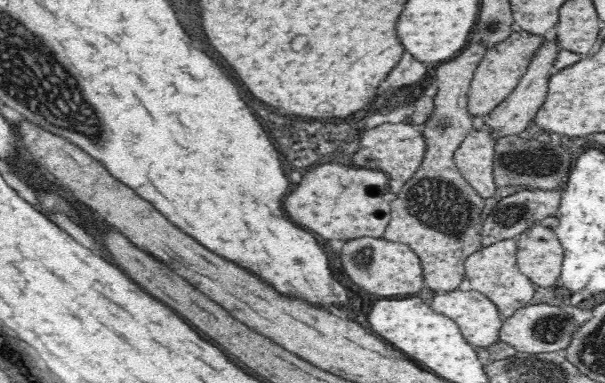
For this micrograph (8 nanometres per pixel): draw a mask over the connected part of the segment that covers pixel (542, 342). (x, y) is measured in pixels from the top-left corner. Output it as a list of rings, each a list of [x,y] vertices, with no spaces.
[[[544,303],[522,307],[513,316],[504,319],[502,325],[499,330],[501,342],[513,346],[517,353],[541,354],[563,352],[583,323],[575,322],[575,318],[559,306]]]

